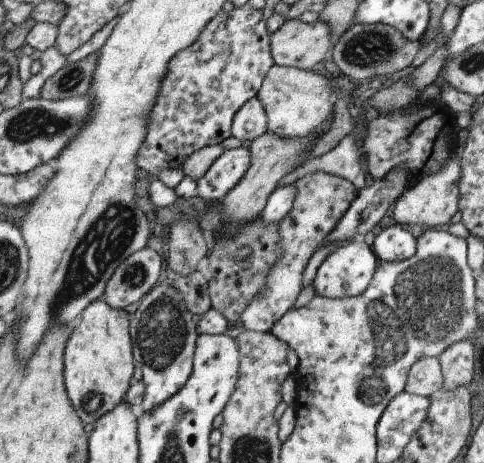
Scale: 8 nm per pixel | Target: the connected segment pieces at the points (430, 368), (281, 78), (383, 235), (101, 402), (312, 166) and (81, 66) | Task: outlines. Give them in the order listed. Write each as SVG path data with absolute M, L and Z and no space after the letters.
M423 357L410 366L403 391L429 398L430 394L438 391L441 386L442 374L438 360L435 357Z
M271 65L259 85L256 97L260 98L266 112L268 123L266 132L280 139L298 139L320 129L326 120L332 118L333 92L329 81L322 75L308 69Z
M401 225L389 226L376 233L373 239L371 248L379 262L405 260L413 256L416 249L416 238Z
M105 301L89 303L73 325L63 352L63 384L71 406L83 424L93 424L124 398L133 372L127 313L107 306Z
M345 136L337 146L327 153L307 159L301 163L293 172L289 172L287 176L283 176L279 180L278 186L285 186L302 178L306 174L313 174L316 172L327 173L330 175L337 175L353 184L355 189L362 189L369 183L367 172L361 171L361 164L359 164L359 148L353 142L351 136Z
M99 52L57 70L43 83L38 96L42 99L61 100L87 93L96 65L96 54Z

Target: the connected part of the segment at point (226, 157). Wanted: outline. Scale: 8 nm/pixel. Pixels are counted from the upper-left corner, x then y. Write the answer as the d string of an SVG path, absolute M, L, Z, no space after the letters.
M247 146L225 150L196 182L196 194L204 199L221 200L241 180L249 165Z

